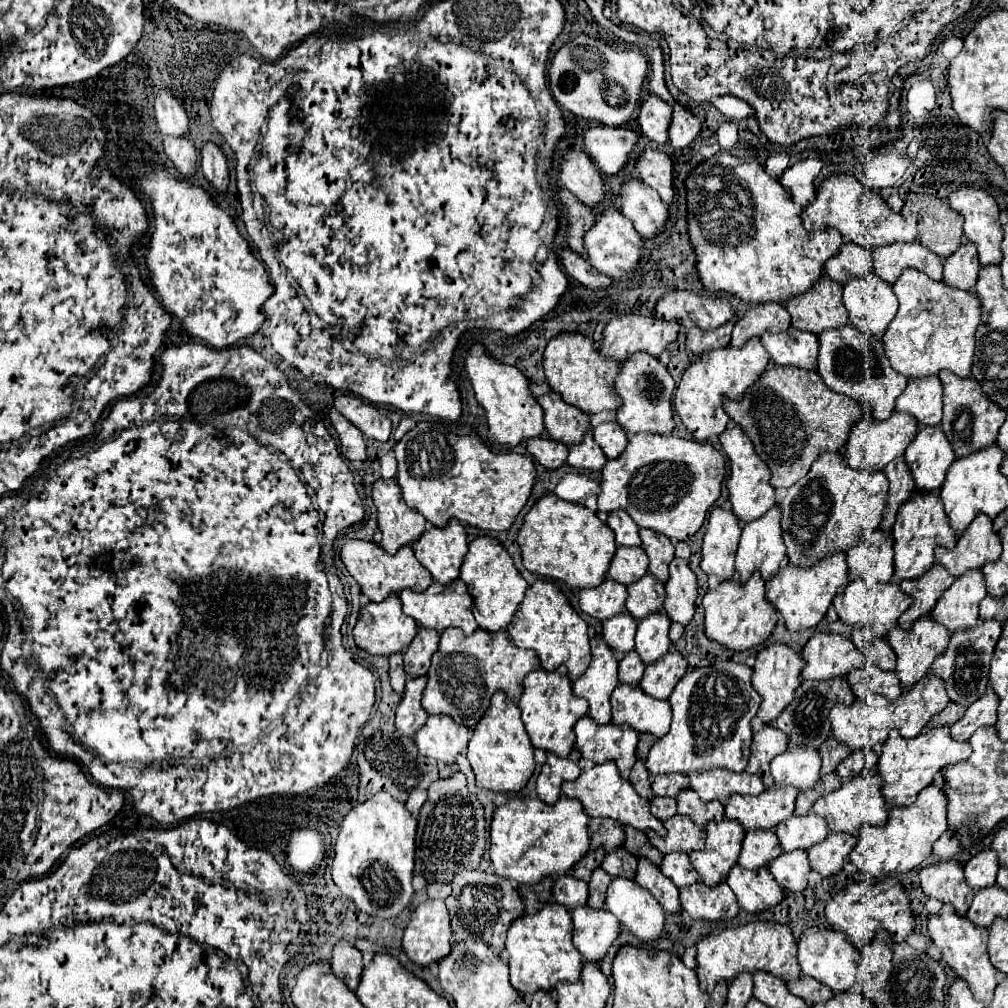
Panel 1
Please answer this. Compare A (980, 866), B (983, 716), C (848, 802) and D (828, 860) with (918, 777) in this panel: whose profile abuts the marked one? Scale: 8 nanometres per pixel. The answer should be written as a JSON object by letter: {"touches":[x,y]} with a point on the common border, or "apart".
{"A":"apart","B":{"touches":[954,737]},"C":{"touches":[881,787]},"D":"apart"}

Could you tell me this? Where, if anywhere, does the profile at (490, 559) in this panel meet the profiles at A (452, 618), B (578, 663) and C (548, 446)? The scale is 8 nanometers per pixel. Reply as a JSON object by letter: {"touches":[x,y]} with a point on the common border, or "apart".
{"A":{"touches":[472,601]},"B":{"touches":[517,608]},"C":"apart"}

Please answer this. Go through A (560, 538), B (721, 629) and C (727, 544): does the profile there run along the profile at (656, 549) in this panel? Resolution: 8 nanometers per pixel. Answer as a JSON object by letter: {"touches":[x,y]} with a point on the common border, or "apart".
{"A":"apart","B":"apart","C":"apart"}

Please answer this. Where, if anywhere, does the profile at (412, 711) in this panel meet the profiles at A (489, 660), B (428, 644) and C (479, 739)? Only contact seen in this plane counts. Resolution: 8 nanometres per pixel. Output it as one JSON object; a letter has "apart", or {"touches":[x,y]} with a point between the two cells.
{"A":{"touches":[423,694]},"B":{"touches":[417,676]},"C":"apart"}

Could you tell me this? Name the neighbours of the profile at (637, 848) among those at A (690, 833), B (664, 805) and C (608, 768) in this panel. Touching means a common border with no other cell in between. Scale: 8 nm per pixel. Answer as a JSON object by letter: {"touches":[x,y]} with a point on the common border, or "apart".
{"A":{"touches":[652,845]},"B":"apart","C":{"touches":[634,829]}}

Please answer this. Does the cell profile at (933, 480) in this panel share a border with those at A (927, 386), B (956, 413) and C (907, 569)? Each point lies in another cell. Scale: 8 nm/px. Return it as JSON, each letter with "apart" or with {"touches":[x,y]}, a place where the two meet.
{"A":{"touches":[930,425]},"B":{"touches":[948,440]},"C":{"touches":[925,492]}}

